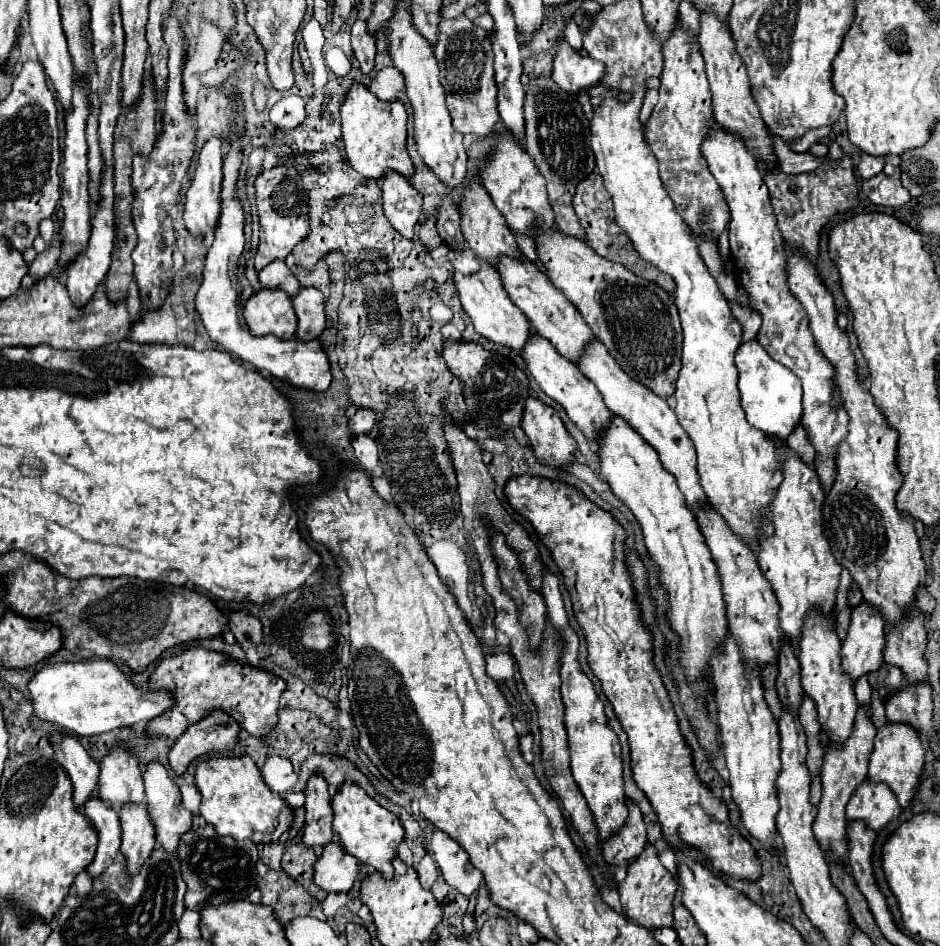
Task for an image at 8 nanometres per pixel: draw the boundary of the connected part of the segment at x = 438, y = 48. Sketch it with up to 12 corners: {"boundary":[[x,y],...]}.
{"boundary":[[441,20],[435,58],[453,126],[495,134],[489,32]]}

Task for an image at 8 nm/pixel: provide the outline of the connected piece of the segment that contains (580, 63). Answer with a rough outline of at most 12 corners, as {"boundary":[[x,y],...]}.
{"boundary":[[565,40],[553,80],[571,98],[601,84],[605,64],[577,54]]}

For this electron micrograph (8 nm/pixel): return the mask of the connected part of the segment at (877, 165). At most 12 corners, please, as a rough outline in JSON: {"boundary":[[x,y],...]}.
{"boundary":[[863,154],[857,172],[863,180],[877,176],[885,158]]}

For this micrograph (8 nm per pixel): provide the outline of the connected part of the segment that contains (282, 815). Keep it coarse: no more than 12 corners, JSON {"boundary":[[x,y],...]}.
{"boundary":[[249,756],[199,762],[199,814],[221,836],[279,840],[293,822]]}

